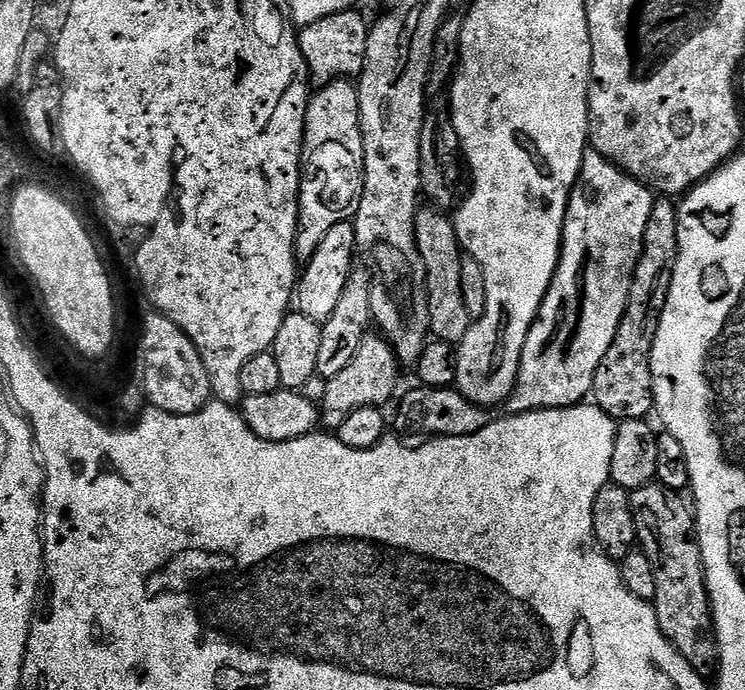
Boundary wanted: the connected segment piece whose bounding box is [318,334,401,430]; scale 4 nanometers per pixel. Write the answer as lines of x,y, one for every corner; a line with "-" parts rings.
379,335
365,336
362,346
358,346
358,354
350,358
350,366
346,366
346,370
334,374
334,378
327,380
324,400
318,404
320,424
328,427
325,429
335,430
342,426
342,422
346,422
350,414
354,414
354,410
384,406
392,395
397,395
396,379
400,376
399,370
401,371
392,345

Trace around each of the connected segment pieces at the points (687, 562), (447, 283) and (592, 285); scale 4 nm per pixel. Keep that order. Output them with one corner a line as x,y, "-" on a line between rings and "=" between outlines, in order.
659,482
642,486
631,497
638,548
654,566
654,582
658,586
654,607
660,629
690,666
711,669
718,659
716,629
712,627
712,604
708,601
693,509
681,493
662,487
=
424,206
416,213
416,245
426,266
426,286
430,306
430,332
437,340
459,345
468,333
470,321
466,314
466,302
462,302
462,249
456,237
456,226
448,220
443,211
432,206
=
591,150
585,151
580,173
576,179
576,185
573,186
572,193
568,199
568,209
566,210
566,218
564,219
564,238
560,241
560,261
556,267
554,278
548,287
546,298
540,307
540,313
537,314
536,321
530,326
530,334
522,346
522,358
520,359
518,378
512,388
512,395
506,401
506,408
509,408
509,413
513,417
523,412
536,412
539,408
571,408
581,403
591,393
592,383
596,377
598,366
602,362
602,358
606,358
606,350
610,350
610,346
614,342
616,331
620,325
620,319
628,305
632,275
636,273
636,267
644,249
646,222
650,222
653,203
654,193
652,189
647,188
645,184
641,184
639,180
623,172
622,169
617,168
615,164
612,164
606,158
602,158
602,154

